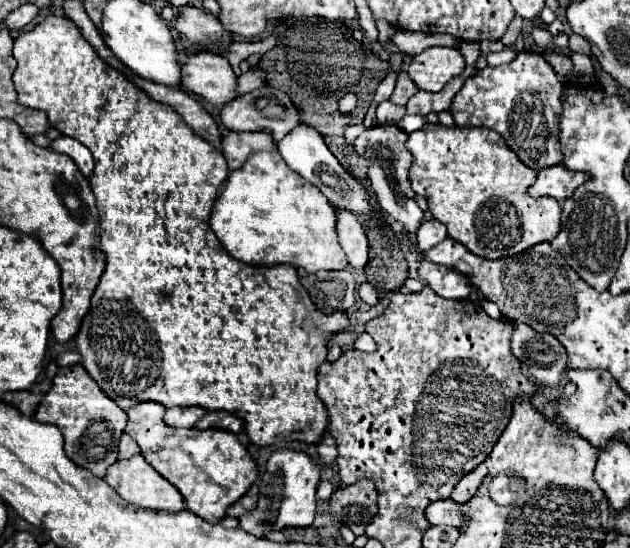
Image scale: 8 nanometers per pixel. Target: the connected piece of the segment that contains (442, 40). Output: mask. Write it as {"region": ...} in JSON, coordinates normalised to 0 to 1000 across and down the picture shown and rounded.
{"region":[[[630,53],[624,64],[624,78],[633,86],[633,93],[646,100],[665,100],[671,89],[687,86],[687,82],[703,82],[703,86],[732,86],[735,75],[716,64],[678,64],[678,60],[652,60]]]}

